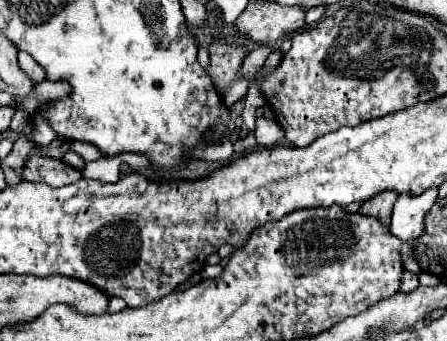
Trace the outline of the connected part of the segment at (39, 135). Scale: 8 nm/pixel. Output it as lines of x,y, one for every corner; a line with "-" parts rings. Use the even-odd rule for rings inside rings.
37,118
35,120
35,128
33,128
33,140
37,146
49,146
53,140
57,138
57,134
49,128
49,124
45,124
45,120

